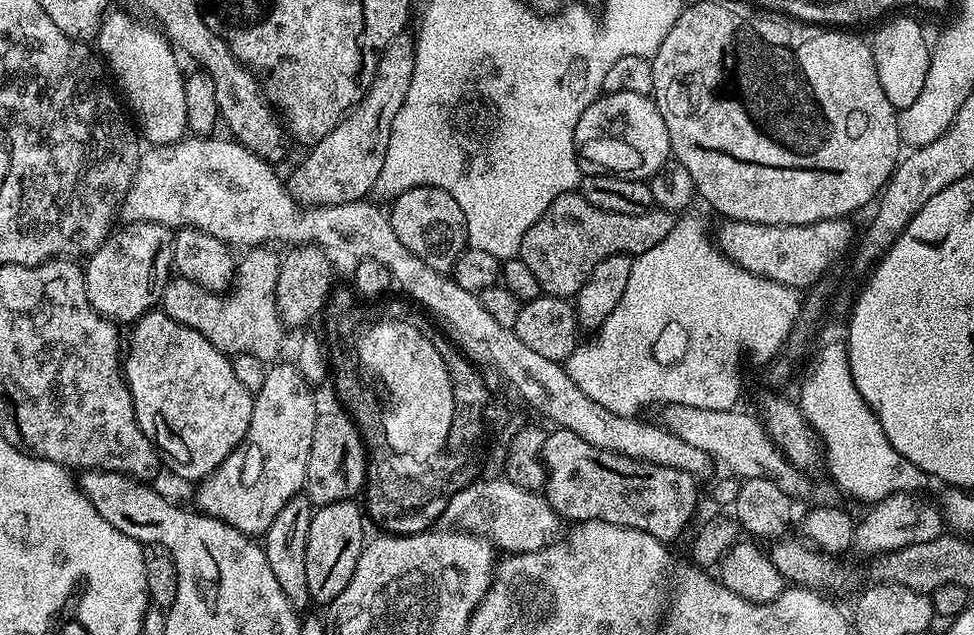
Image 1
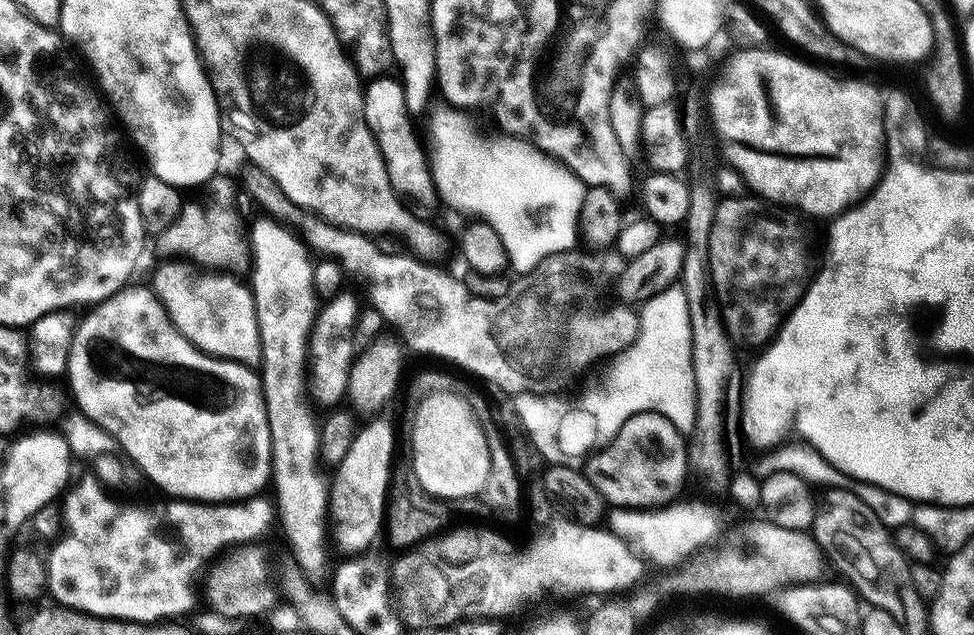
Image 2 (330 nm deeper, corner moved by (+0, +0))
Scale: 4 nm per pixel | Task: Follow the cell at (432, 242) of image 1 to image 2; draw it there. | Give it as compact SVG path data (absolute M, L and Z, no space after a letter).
M385 74L367 81L364 88L364 117L386 162L390 186L414 215L421 218L431 217L436 202L438 204L438 193L432 178L430 156L425 145L423 148L416 137L416 128L412 125L414 116L406 106L404 86L395 75Z

